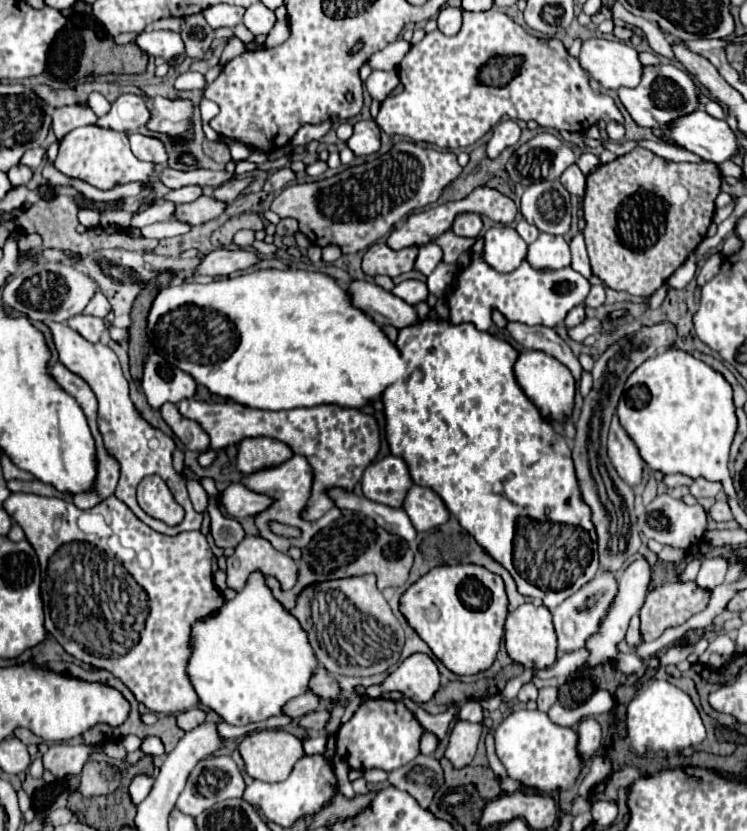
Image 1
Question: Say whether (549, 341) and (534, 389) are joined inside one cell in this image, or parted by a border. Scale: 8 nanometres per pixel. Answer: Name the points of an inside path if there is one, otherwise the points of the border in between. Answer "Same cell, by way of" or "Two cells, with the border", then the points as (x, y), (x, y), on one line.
Two cells, with the border (526, 350), (543, 351), (543, 353), (547, 353), (547, 355), (555, 357), (555, 359), (563, 363), (563, 365)

